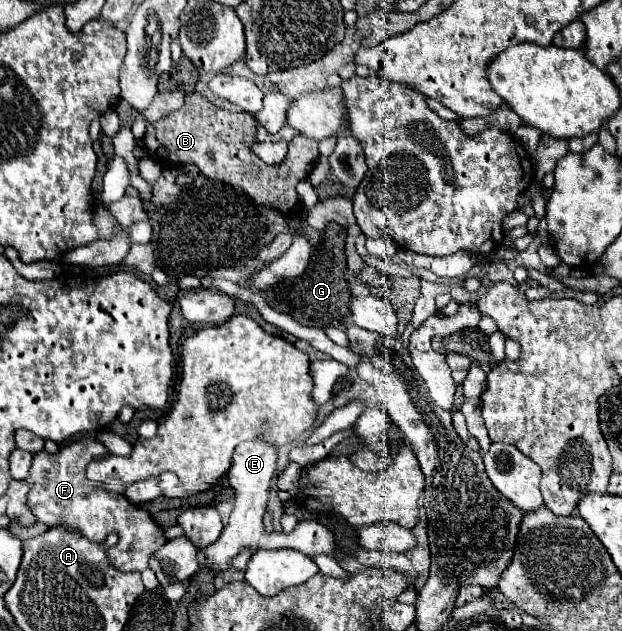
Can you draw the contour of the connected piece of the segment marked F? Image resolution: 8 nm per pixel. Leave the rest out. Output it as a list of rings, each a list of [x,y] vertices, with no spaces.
[[[85,438],[61,448],[57,454],[37,452],[33,454],[31,474],[27,482],[31,484],[29,508],[35,514],[37,522],[45,526],[63,526],[67,530],[77,530],[83,536],[89,536],[93,542],[103,542],[107,534],[117,532],[119,544],[113,546],[107,554],[117,568],[127,572],[141,572],[147,568],[147,560],[157,552],[167,538],[163,536],[157,522],[141,506],[131,504],[123,494],[111,494],[99,484],[91,484],[85,476],[85,466],[91,460],[107,456],[109,450],[95,438]]]

